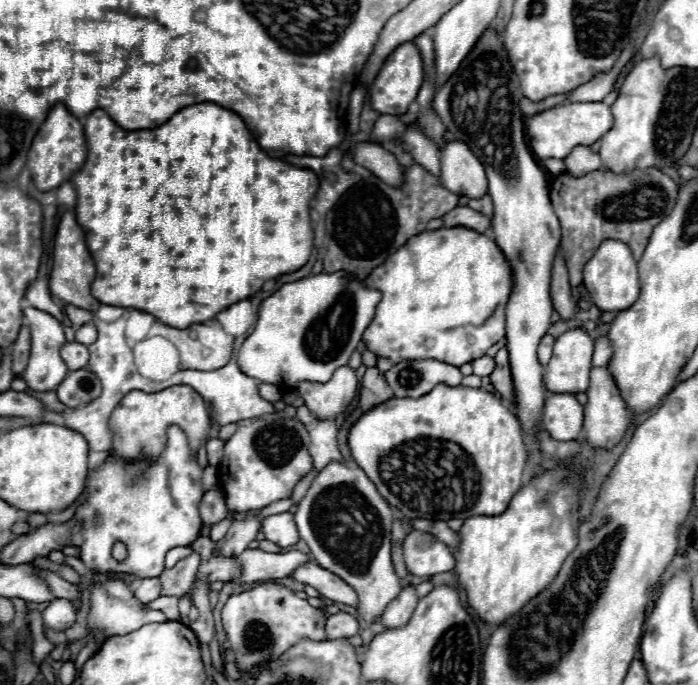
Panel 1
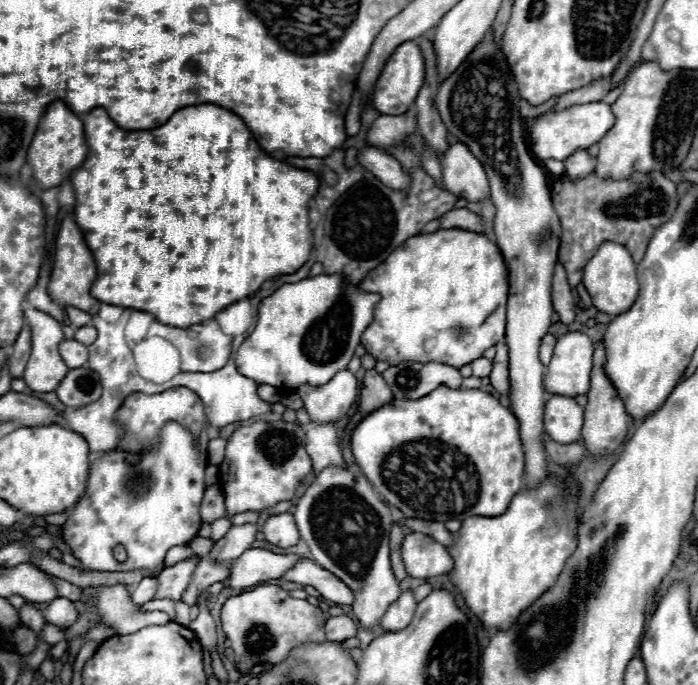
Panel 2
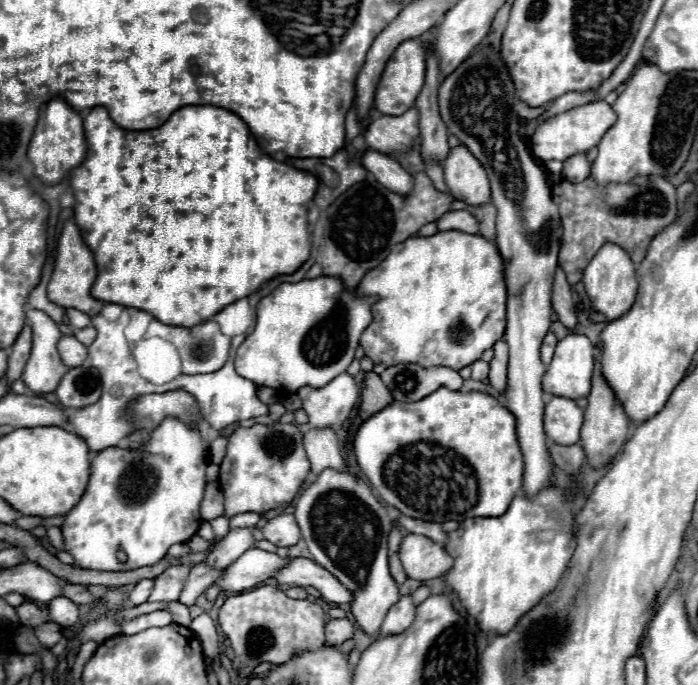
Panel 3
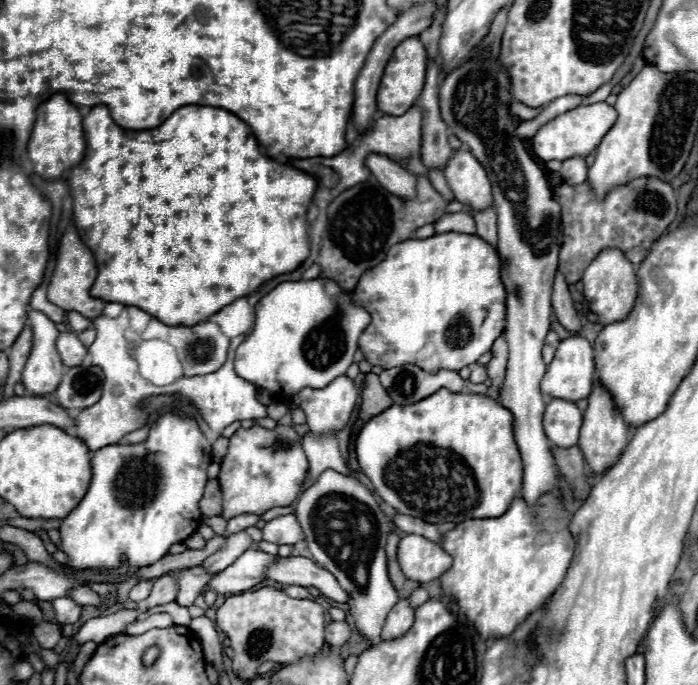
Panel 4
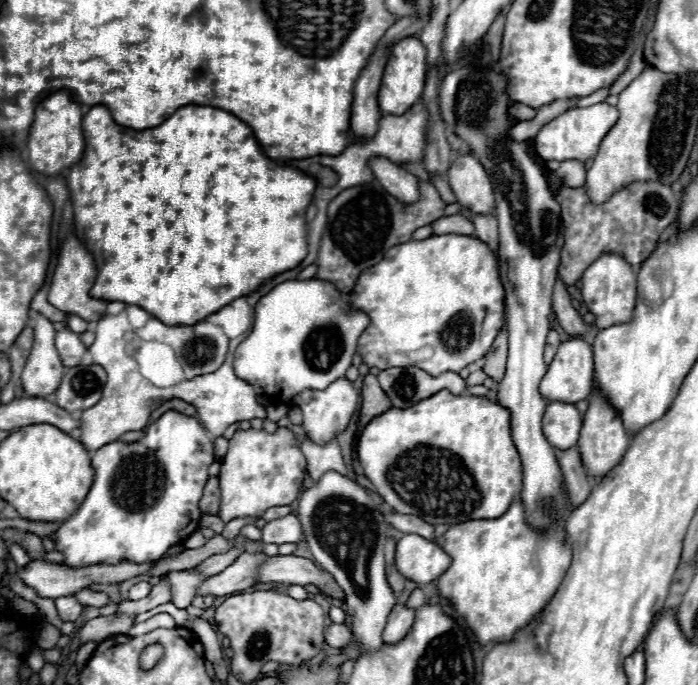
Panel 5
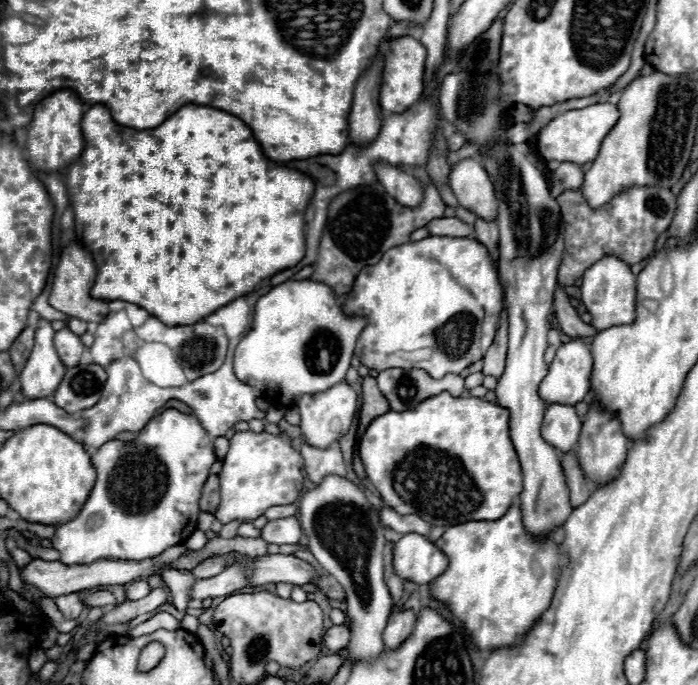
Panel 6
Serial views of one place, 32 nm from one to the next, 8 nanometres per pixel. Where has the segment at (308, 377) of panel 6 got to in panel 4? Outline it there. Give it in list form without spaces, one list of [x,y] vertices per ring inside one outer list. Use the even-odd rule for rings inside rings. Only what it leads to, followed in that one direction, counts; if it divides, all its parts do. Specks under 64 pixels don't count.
[[[314,278],[300,282],[282,282],[256,304],[254,330],[236,350],[236,372],[240,378],[254,382],[258,388],[266,388],[282,398],[290,398],[306,386],[318,390],[322,386],[328,386],[334,378],[346,374],[348,366],[354,362],[358,338],[368,324],[368,310],[356,304],[352,300],[352,292],[344,292],[336,280]]]

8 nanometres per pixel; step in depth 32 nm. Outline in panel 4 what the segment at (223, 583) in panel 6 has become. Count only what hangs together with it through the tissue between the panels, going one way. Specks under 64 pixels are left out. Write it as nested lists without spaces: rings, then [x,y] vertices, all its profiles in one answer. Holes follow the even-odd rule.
[[[246,550],[232,566],[216,574],[208,588],[214,588],[218,594],[236,594],[248,590],[266,578],[266,570],[276,560],[278,556],[266,554],[262,550]]]

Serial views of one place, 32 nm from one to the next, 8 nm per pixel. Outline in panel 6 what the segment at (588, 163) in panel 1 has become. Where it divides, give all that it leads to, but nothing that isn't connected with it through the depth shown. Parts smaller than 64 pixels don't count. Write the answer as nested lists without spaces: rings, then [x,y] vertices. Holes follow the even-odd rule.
[[[562,162],[560,168],[552,172],[550,178],[552,196],[556,198],[558,194],[562,194],[562,190],[576,190],[582,186],[582,182],[584,182],[584,168],[574,162]]]

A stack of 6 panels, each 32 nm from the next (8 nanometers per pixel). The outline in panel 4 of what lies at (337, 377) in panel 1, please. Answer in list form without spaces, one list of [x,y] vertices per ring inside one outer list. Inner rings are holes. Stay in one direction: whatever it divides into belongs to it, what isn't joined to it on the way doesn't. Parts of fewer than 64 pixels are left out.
[[[338,376],[326,388],[300,390],[298,398],[300,408],[306,412],[306,424],[310,430],[314,434],[326,434],[344,428],[356,406],[358,390],[354,380],[348,376]]]

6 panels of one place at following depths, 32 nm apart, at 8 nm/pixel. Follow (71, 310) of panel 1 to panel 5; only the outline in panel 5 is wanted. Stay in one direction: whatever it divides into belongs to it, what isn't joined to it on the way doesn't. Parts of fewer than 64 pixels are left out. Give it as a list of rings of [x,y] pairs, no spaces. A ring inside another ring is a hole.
[[[68,314],[68,328],[70,328],[72,332],[80,334],[80,332],[88,330],[88,326],[90,326],[90,322],[86,322],[84,318],[80,318],[80,316],[76,316],[76,314]]]

